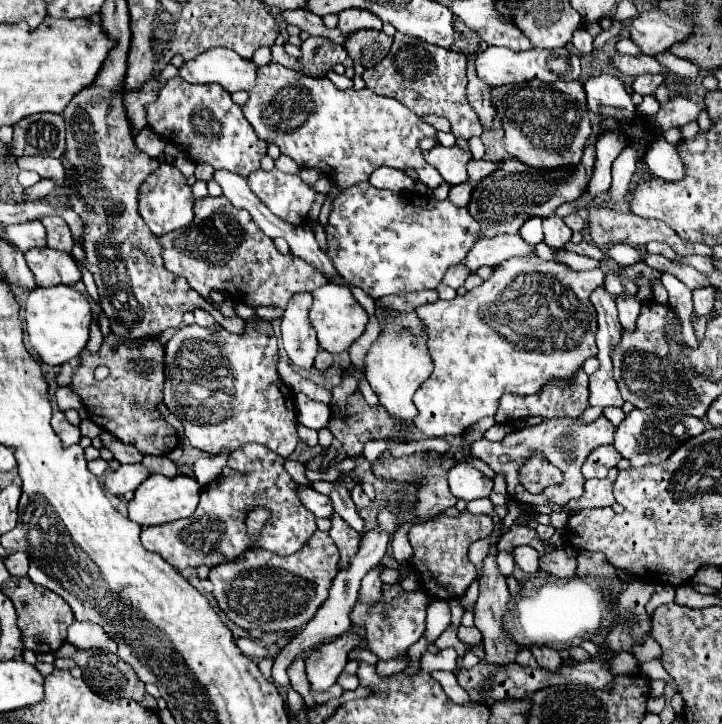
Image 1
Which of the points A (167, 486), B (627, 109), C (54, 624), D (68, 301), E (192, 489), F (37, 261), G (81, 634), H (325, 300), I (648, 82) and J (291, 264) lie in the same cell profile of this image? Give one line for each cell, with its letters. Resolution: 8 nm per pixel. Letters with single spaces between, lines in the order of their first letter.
A E
B
C
D
F
G
H
I
J

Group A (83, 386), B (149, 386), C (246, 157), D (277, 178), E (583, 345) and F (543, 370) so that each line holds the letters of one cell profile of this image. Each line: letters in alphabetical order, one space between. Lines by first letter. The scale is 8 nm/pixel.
A B
C
D
E F

